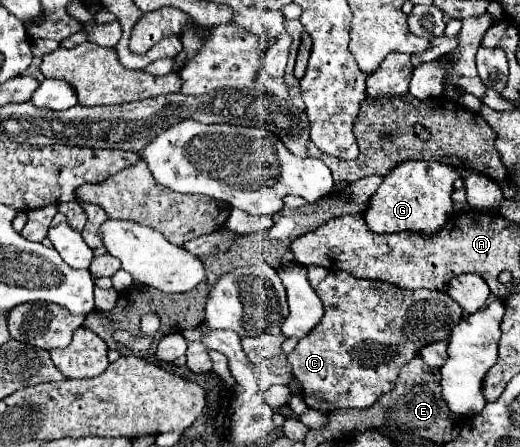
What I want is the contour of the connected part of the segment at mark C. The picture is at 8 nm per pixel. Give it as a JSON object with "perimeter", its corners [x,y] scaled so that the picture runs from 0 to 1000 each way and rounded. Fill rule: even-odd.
{"perimeter":[[[635,609],[608,658],[623,680],[623,707],[615,725],[554,792],[565,846],[585,868],[585,899],[615,922],[638,922],[650,913],[708,913],[735,881],[758,868],[769,823],[808,792],[808,779],[862,761],[869,729],[885,720],[892,694],[846,649],[777,649],[731,626],[692,626],[669,609]]]}

